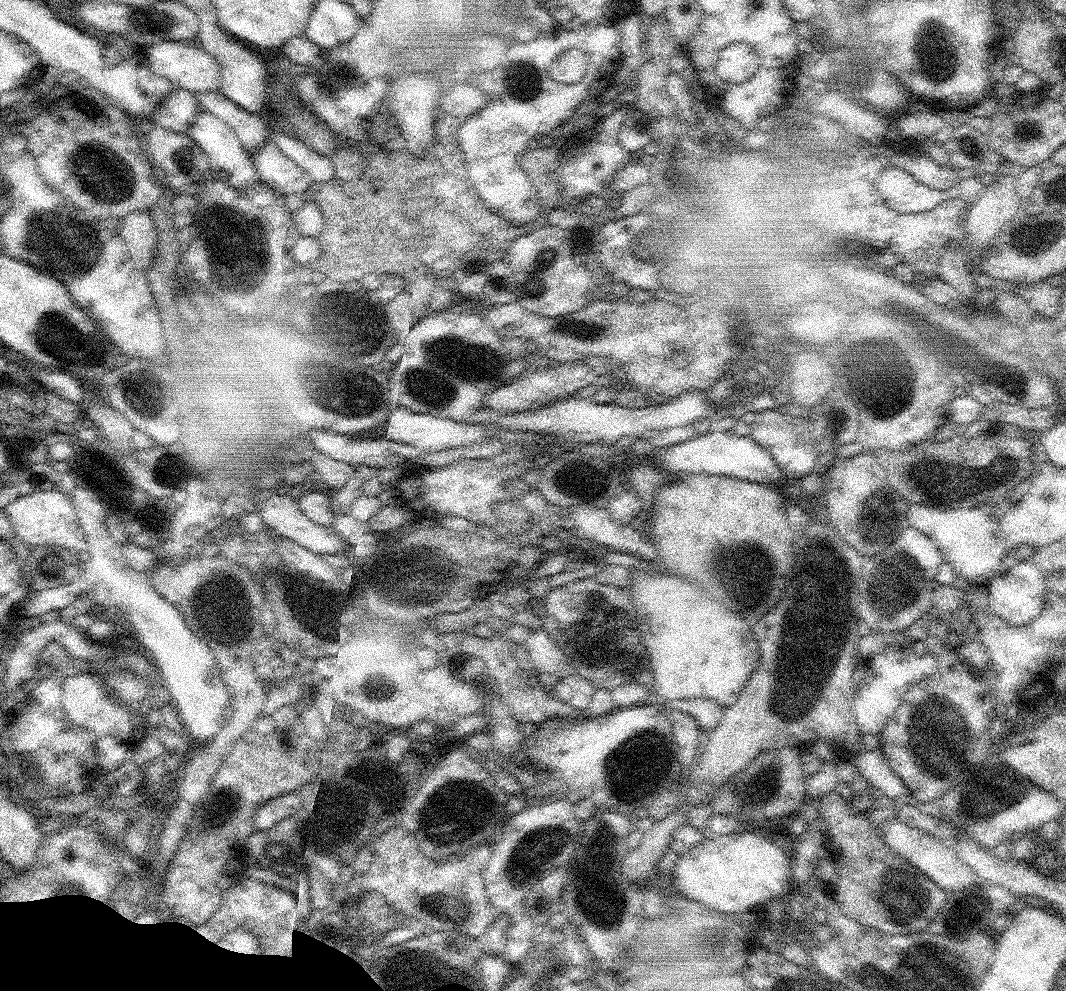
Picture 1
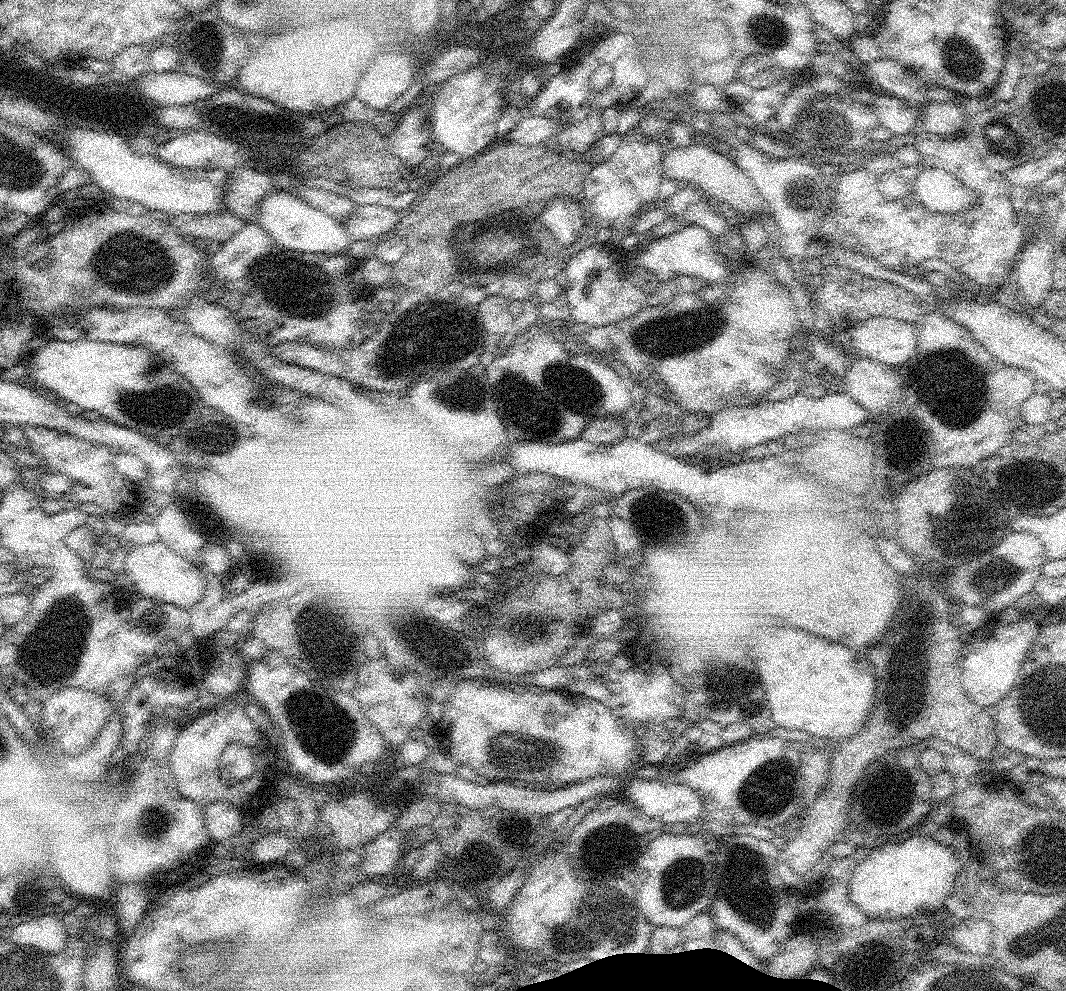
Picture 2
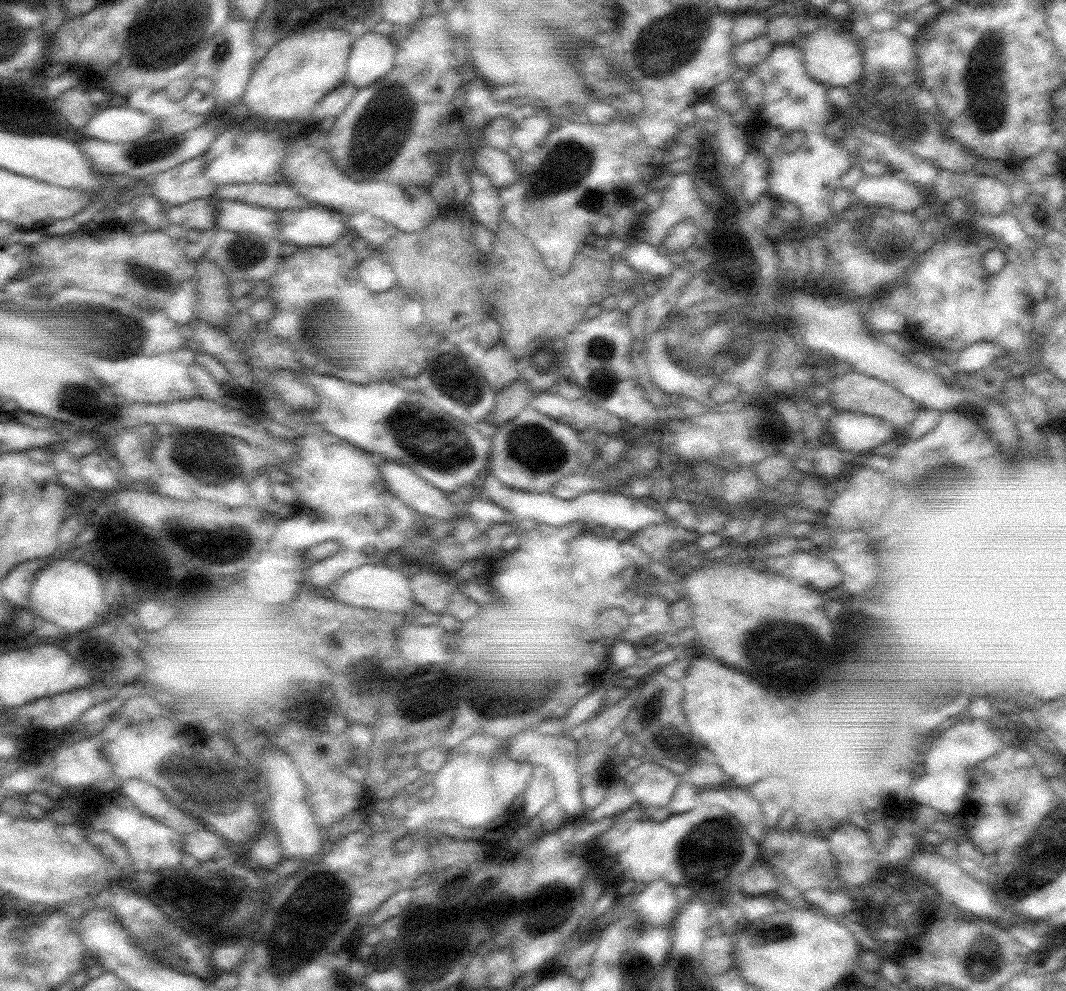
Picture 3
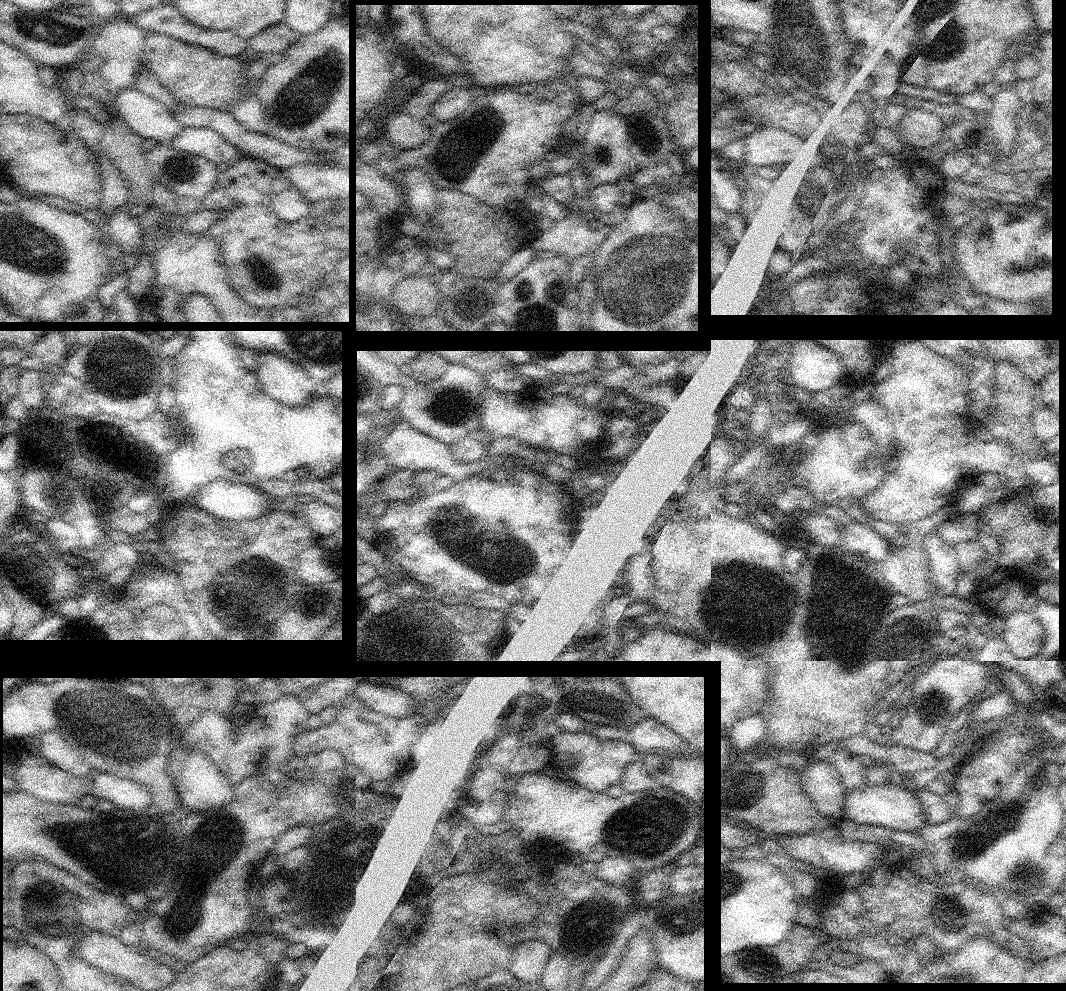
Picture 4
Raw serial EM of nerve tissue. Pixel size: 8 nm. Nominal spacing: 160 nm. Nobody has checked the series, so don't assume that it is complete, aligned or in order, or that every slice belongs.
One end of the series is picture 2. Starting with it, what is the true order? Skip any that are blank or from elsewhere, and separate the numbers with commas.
2, 1, 3, 4

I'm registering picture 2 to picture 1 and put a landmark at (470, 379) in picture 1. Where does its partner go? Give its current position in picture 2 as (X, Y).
(553, 394)

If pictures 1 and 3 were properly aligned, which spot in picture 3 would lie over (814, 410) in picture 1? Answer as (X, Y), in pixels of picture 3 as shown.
(866, 520)

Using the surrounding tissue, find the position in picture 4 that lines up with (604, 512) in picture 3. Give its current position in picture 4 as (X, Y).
(524, 474)

